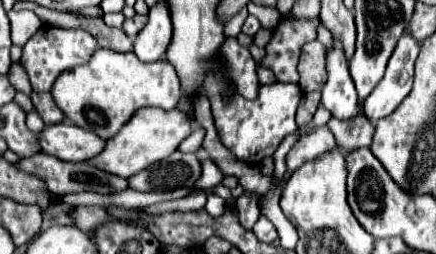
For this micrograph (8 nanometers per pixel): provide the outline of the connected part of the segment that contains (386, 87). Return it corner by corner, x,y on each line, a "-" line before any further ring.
404,33
388,61
386,73
376,89
364,99
364,115
374,123
390,115
412,89
414,61
418,57
418,41

